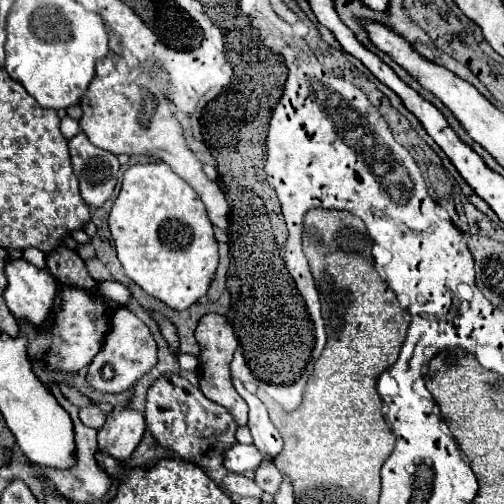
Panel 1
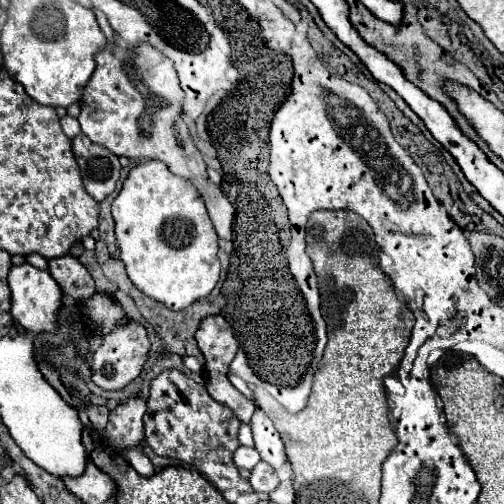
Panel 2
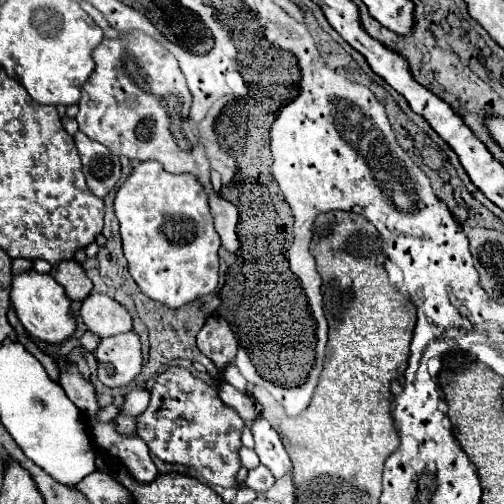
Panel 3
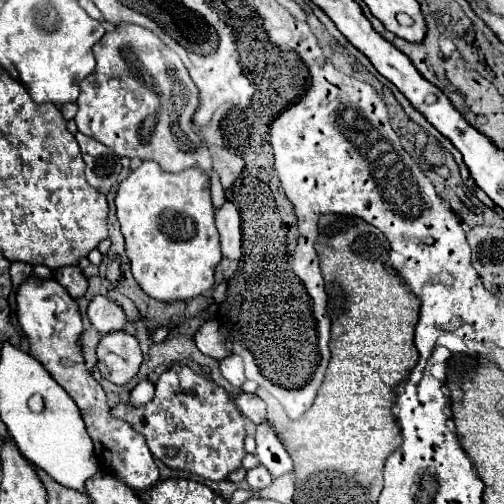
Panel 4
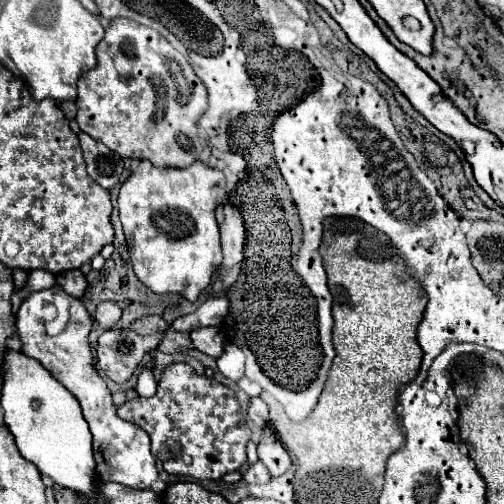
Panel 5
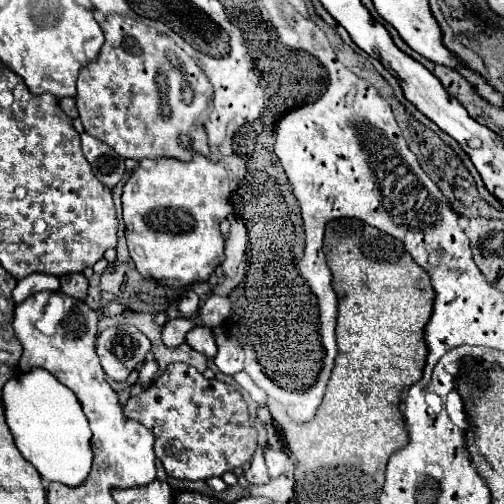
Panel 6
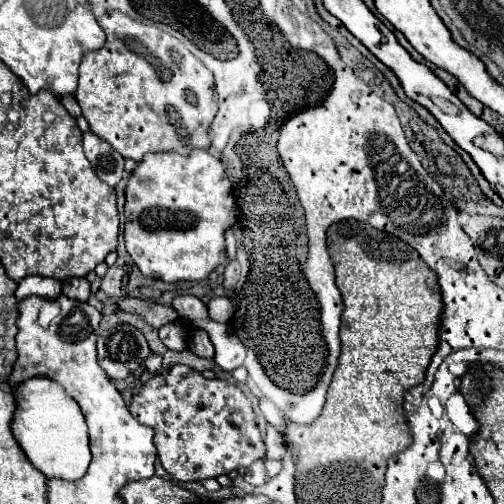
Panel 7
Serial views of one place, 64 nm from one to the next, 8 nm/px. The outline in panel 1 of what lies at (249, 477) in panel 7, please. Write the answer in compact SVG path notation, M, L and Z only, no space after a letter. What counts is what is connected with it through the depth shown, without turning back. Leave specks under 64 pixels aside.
M262 460L260 466L254 470L254 482L268 494L274 494L282 484L282 474L270 460Z

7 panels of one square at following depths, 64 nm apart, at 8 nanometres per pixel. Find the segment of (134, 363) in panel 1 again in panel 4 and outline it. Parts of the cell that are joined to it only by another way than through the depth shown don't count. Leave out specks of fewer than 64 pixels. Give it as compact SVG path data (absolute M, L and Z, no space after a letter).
M122 330L104 334L96 346L96 354L102 376L114 384L130 382L142 364L138 340Z

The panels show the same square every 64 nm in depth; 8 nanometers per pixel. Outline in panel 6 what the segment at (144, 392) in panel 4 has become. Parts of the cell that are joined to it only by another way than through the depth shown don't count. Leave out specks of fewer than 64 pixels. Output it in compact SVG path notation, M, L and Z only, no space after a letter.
M150 358L148 362L144 362L144 366L140 370L140 384L142 384L142 388L150 386L150 382L152 382L152 378L154 378L156 372L158 372L158 362L156 360Z

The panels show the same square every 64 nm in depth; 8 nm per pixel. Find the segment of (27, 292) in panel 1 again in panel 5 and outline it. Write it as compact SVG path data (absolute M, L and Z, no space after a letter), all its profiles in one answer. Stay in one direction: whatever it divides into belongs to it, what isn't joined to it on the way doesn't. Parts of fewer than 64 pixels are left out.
M48 288L40 292L32 292L20 310L16 312L16 330L22 340L22 352L28 358L38 360L60 384L64 384L80 402L86 422L90 424L94 436L94 460L96 460L96 480L100 482L118 482L132 488L150 488L158 480L156 460L150 452L150 436L132 422L122 420L116 414L116 406L112 402L112 394L94 368L94 358L90 352L88 334L92 330L94 318L88 314L84 302L78 298L66 296L70 300L70 320L66 328L58 336L48 336L44 332L42 321L51 321L54 316L52 294L60 292L60 288Z

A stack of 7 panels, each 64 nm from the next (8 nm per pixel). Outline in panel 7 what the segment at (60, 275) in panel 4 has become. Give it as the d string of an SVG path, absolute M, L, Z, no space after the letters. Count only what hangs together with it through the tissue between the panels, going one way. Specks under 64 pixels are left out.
M72 278L62 282L62 294L72 300L86 302L90 296L90 282L86 278Z

